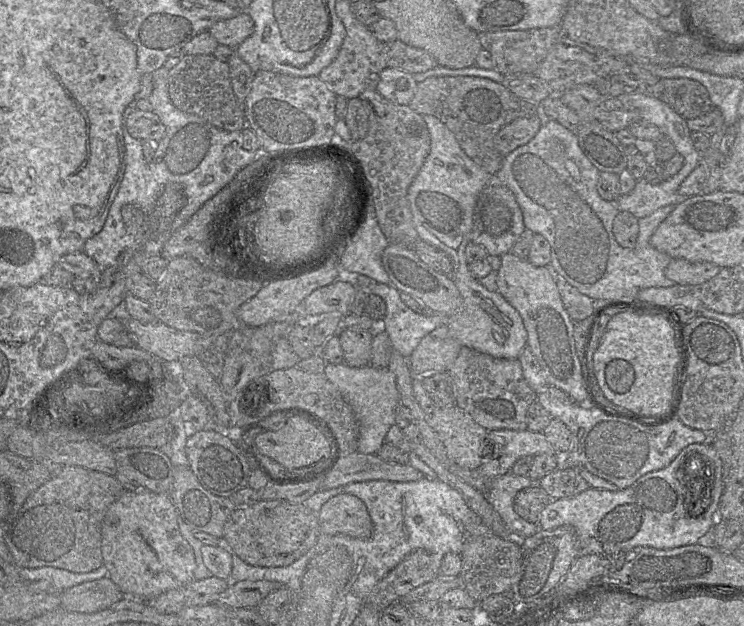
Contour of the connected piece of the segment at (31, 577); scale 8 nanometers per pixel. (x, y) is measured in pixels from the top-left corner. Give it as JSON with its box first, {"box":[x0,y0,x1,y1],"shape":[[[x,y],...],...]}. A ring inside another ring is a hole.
{"box":[19,564,108,592],"shape":[[[104,564],[87,573],[74,573],[55,567],[23,568],[19,574],[24,582],[46,580],[51,583],[53,591],[63,592],[84,582],[108,577],[108,569]]]}

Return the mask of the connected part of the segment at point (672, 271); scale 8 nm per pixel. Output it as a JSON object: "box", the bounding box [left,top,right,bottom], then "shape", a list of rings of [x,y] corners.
{"box":[665,258,721,285],"shape":[[[672,258],[665,269],[665,276],[679,285],[699,285],[715,277],[721,269],[709,262]]]}

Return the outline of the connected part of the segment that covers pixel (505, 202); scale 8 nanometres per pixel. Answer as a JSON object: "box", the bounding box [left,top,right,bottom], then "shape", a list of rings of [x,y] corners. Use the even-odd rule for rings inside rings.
{"box":[471,177,525,257],"shape":[[[492,177],[477,199],[471,242],[485,247],[489,256],[501,257],[511,252],[513,245],[525,230],[523,214],[514,194],[505,184]]]}

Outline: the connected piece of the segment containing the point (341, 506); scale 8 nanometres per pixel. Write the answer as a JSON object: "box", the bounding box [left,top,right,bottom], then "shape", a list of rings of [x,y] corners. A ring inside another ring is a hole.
{"box":[317,492,373,539],"shape":[[[342,492],[326,501],[317,514],[321,533],[366,539],[372,535],[373,522],[364,502]]]}

